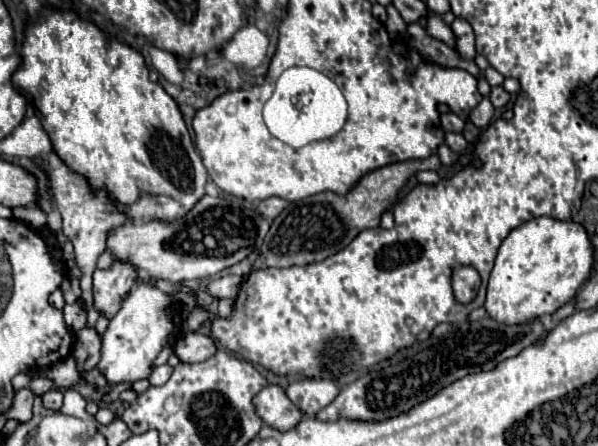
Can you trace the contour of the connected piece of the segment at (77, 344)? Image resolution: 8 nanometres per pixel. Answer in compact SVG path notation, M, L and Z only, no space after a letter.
M81 329L73 333L73 359L79 367L79 373L91 371L99 363L101 355L101 337L95 333L95 329Z

